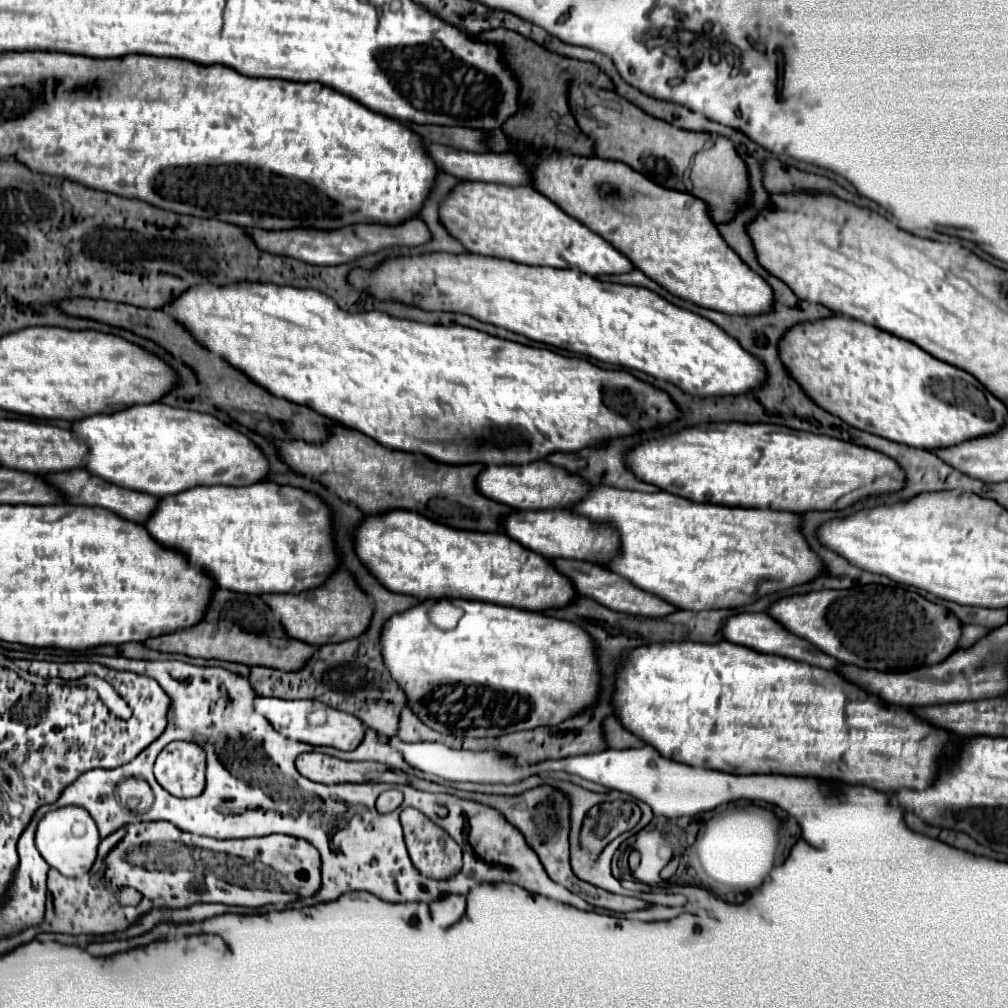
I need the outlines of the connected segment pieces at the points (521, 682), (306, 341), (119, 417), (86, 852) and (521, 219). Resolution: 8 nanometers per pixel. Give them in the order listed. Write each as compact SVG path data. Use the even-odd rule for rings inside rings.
M452 599L450 601L456 607L464 609L464 617L458 621L458 625L450 631L438 629L436 625L430 623L428 609L434 605L434 601L424 601L422 605L408 609L390 621L386 621L382 629L382 655L384 663L388 665L388 671L392 679L406 691L408 695L408 707L432 729L446 733L446 735L456 735L456 737L500 737L508 735L514 731L526 731L526 729L536 729L536 727L552 727L560 725L562 721L582 713L586 707L596 705L600 697L600 667L598 667L598 655L596 655L596 645L594 639L578 625L562 619L554 619L536 611L520 611L514 607L502 607L502 605L492 605L492 603L480 603L480 601L466 601L466 599Z
M202 285L200 289L188 289L188 293L182 293L180 299L176 299L170 307L170 313L200 341L208 351L220 353L220 357L228 357L232 365L240 365L252 377L252 381L260 381L264 389L270 393L276 393L276 397L284 397L298 405L308 405L316 413L330 417L344 427L356 429L374 441L382 443L384 447L408 451L408 453L422 453L430 459L436 459L440 463L454 463L454 465L466 465L466 463L484 463L484 465L524 465L532 461L546 459L552 453L564 451L580 451L584 447L602 447L608 439L616 437L628 437L638 431L654 429L660 421L672 423L682 417L682 411L678 405L670 399L670 395L662 389L652 387L650 383L644 383L636 379L632 373L622 369L600 369L592 365L586 359L576 357L564 357L550 349L540 347L526 347L514 341L498 339L488 333L462 327L462 325L426 325L406 319L396 319L380 311L368 311L368 313L346 313L336 307L336 303L330 297L324 297L324 293L316 293L312 289L296 289L296 287L278 287L278 285L228 285L224 289L216 289L216 285Z
M164 403L132 405L112 415L76 421L72 431L88 445L86 469L106 481L150 493L176 495L198 485L244 487L266 479L270 463L262 449L214 415L176 409Z
M62 807L62 809L46 813L44 819L38 823L36 849L40 851L44 861L50 867L58 869L62 875L76 877L76 875L88 873L96 861L98 843L100 843L100 835L98 835L96 823L92 823L92 817L88 817L86 809Z
M462 181L446 195L438 213L440 223L470 253L500 257L524 265L578 269L592 277L632 271L632 263L620 251L616 251L580 221L562 213L558 205L532 187Z

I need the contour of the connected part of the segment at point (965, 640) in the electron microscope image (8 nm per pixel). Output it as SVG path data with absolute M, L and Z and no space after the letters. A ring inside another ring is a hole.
M964 625L962 629L962 639L958 643L958 649L964 649L964 647L970 647L974 645L978 639L982 639L984 635L988 635L988 627L978 627L978 625Z

